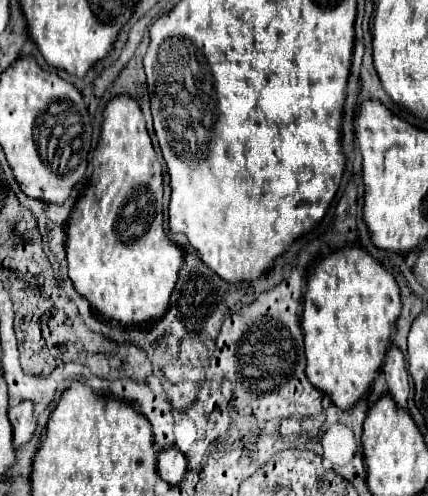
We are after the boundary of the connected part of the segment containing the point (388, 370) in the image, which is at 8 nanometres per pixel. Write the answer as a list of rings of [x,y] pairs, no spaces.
[[[391,348],[387,352],[387,360],[383,366],[383,374],[389,384],[391,398],[395,404],[403,410],[407,410],[407,398],[409,398],[409,374],[405,368],[405,356],[399,348]]]

